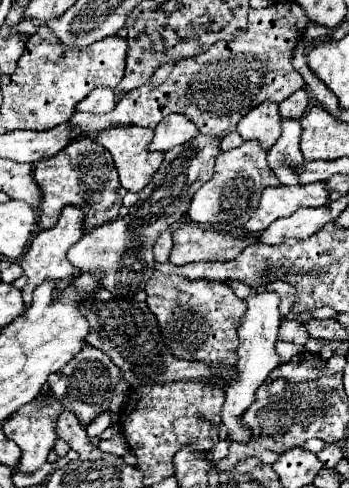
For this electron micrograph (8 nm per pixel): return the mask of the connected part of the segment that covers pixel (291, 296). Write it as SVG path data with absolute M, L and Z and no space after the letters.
M273 281L271 285L269 285L269 289L271 291L277 291L279 295L281 295L281 305L279 305L279 311L281 311L281 315L287 315L287 313L291 313L291 307L293 307L293 303L295 303L295 289L293 289L293 285L289 285L289 283L285 283L285 281Z

